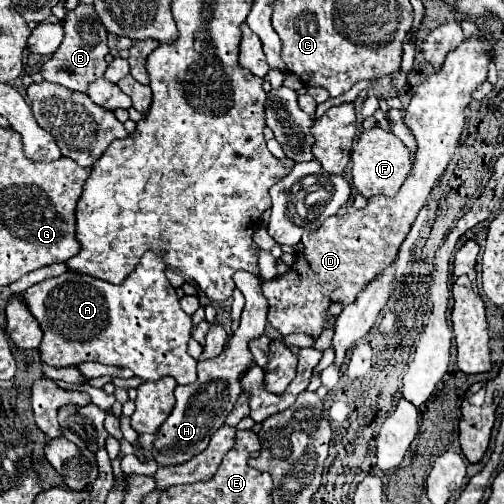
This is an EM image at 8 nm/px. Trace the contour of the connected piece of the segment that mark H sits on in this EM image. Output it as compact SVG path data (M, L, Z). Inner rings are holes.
M237 270L233 274L233 282L245 296L245 308L241 314L241 324L233 332L233 336L229 338L229 342L227 342L227 346L219 358L199 362L197 382L175 388L175 398L177 398L175 408L173 408L171 416L163 422L163 426L159 428L159 434L155 440L153 456L159 462L159 466L173 466L173 464L187 462L195 454L205 450L205 446L209 444L209 438L223 426L227 414L233 410L237 396L241 394L241 386L237 380L253 364L253 356L249 354L247 342L251 338L257 338L265 330L267 298L263 296L261 280L257 276L253 276L251 272ZM219 380L223 380L223 382L219 382Z

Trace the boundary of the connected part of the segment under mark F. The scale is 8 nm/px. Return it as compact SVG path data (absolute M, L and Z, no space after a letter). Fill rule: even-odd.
M375 124L373 128L359 134L359 138L351 150L351 162L353 162L353 168L351 168L353 186L365 198L379 196L379 194L395 196L411 170L409 148L397 136L383 130L381 124Z

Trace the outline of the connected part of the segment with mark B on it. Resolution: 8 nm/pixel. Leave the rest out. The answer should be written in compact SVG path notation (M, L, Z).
M79 4L73 12L69 12L63 24L65 24L65 38L61 46L53 52L53 56L41 64L39 72L47 82L61 84L69 90L85 92L91 82L95 82L105 74L107 68L105 56L109 54L107 30L101 26L101 22L97 22L97 14L93 6L85 6L85 4Z

